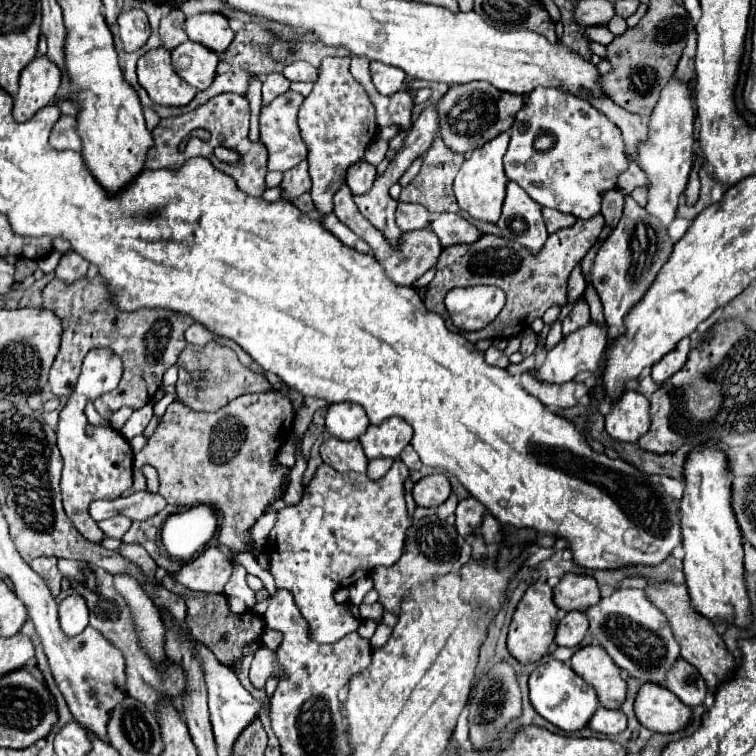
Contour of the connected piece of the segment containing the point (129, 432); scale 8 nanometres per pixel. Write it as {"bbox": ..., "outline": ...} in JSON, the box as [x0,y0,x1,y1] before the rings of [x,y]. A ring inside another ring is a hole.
{"bbox":[125,408,153,438],"outline":[[[149,408],[135,410],[133,416],[125,424],[125,438],[133,438],[137,434],[143,434],[143,430],[147,428],[147,424],[151,422],[151,416],[153,416],[153,412]]]}

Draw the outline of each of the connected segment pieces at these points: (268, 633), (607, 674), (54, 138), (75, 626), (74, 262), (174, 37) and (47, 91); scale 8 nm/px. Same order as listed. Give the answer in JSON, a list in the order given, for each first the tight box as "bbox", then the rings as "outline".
[{"bbox":[261,628,281,650],"outline":[[[267,628],[261,640],[263,640],[265,646],[269,646],[269,650],[277,650],[279,644],[281,644],[281,634],[275,632],[275,630],[269,630],[269,628]]]},{"bbox":[569,644,627,708],"outline":[[[591,644],[579,648],[571,656],[569,664],[589,686],[593,686],[603,708],[619,708],[623,704],[627,684],[621,678],[615,662],[609,658],[609,654],[605,654],[601,646]]]},{"bbox":[51,114,81,152],"outline":[[[61,114],[51,130],[51,146],[55,150],[77,150],[81,152],[81,138],[75,132],[75,118]]]},{"bbox":[59,592,89,638],"outline":[[[77,592],[69,594],[59,604],[59,624],[69,638],[81,634],[89,624],[89,610],[85,606],[85,600]]]},{"bbox":[55,252,89,284],"outline":[[[67,252],[61,256],[55,268],[55,278],[59,278],[65,284],[71,284],[85,278],[87,268],[89,268],[89,262],[85,262],[85,258],[81,258],[77,252]]]},{"bbox":[159,8,189,50],"outline":[[[173,8],[165,18],[161,18],[159,34],[161,34],[163,48],[173,50],[181,42],[189,40],[187,34],[185,34],[185,30],[183,30],[183,22],[185,22],[185,14],[179,8]]]},{"bbox":[13,56,61,122],"outline":[[[37,56],[21,72],[19,92],[15,96],[13,118],[27,122],[37,110],[51,104],[61,84],[61,70],[47,56]]]}]

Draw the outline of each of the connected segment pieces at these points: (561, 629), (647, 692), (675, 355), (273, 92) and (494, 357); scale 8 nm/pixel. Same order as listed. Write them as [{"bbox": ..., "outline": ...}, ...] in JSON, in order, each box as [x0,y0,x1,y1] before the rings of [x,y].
[{"bbox":[555,612,589,648],"outline":[[[567,612],[559,620],[555,642],[559,646],[569,646],[569,648],[579,646],[579,642],[583,640],[587,628],[589,628],[589,622],[587,622],[587,616],[583,612]]]},{"bbox":[635,682,691,734],"outline":[[[639,682],[635,696],[635,716],[645,728],[669,734],[685,728],[691,718],[691,710],[689,706],[681,704],[679,698],[665,686],[655,682]]]},{"bbox":[651,338,689,384],"outline":[[[683,338],[675,350],[671,350],[667,356],[663,356],[655,366],[653,366],[653,372],[651,372],[651,378],[657,382],[657,384],[663,384],[667,378],[671,378],[677,370],[681,370],[681,366],[687,362],[687,356],[689,356],[689,338]]]},{"bbox":[263,74,291,104],"outline":[[[269,74],[263,82],[263,104],[285,94],[289,90],[289,86],[291,86],[291,82],[283,74]]]},{"bbox":[485,346,509,368],"outline":[[[489,346],[489,348],[487,348],[487,352],[485,352],[485,362],[487,362],[487,364],[491,364],[491,366],[507,368],[507,364],[509,364],[509,358],[507,358],[507,356],[505,356],[501,350],[497,350],[497,348]]]}]

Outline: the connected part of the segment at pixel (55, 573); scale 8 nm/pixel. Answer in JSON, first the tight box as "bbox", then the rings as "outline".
{"bbox":[31,556,61,596],"outline":[[[43,556],[43,558],[35,558],[33,562],[31,562],[31,568],[45,580],[45,584],[49,586],[49,590],[51,590],[51,594],[53,596],[57,596],[59,594],[59,584],[61,584],[61,574],[59,574],[59,570],[57,570],[57,558],[47,558],[47,556]]]}

